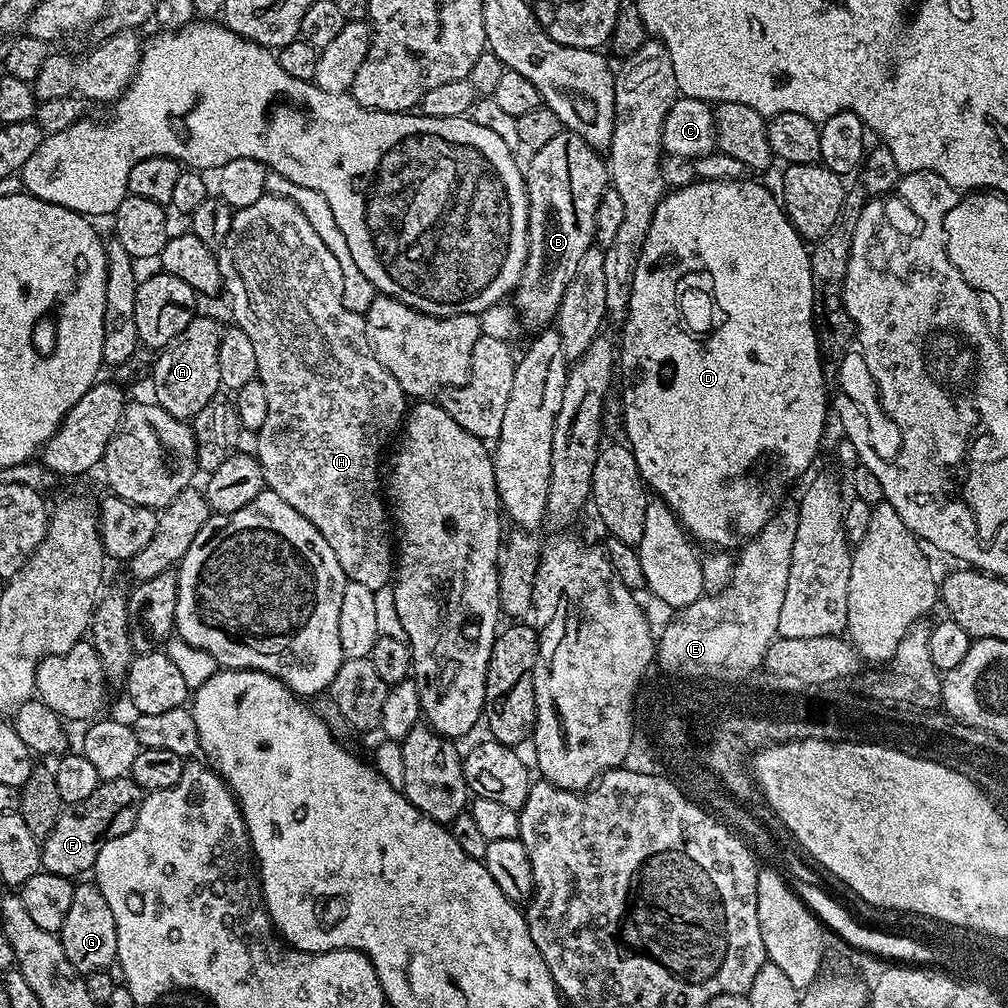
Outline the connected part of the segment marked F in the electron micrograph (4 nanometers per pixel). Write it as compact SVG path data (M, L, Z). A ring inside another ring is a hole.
M127 775L100 783L98 790L94 790L94 794L90 794L84 804L65 807L58 818L58 826L54 826L54 830L43 837L40 849L43 871L69 878L80 878L76 876L83 872L91 873L96 867L96 859L102 846L134 827L145 795L144 789L139 788L131 775Z

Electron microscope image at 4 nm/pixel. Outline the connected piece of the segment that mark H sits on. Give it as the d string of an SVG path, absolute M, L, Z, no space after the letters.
M266 194L262 198L258 198L258 202L254 202L251 206L237 208L233 211L232 229L230 234L226 234L218 259L223 291L228 292L228 300L232 303L232 316L236 319L233 320L235 327L245 331L247 337L250 338L251 345L254 346L258 381L266 390L266 422L263 422L260 430L255 433L254 455L262 466L267 491L278 494L278 498L282 498L282 502L290 502L290 506L294 506L294 510L298 510L298 514L302 514L302 518L309 520L318 530L318 534L322 534L322 538L326 538L326 542L330 542L330 550L334 550L334 555L338 558L338 566L342 566L342 570L348 575L348 579L353 585L361 584L362 587L368 588L369 593L389 587L394 576L394 536L390 531L390 512L382 499L381 489L378 487L378 477L382 472L382 457L385 455L390 441L399 433L404 423L406 397L402 386L398 386L398 382L394 382L390 370L386 370L386 366L382 366L382 362L378 362L368 337L367 319L361 313L346 310L346 302L342 302L342 266L338 266L338 258L334 258L334 254L330 254L326 242L322 242L322 238L318 238L314 226L310 226L306 214L302 214L302 210L298 210L298 206L294 202L281 196Z

